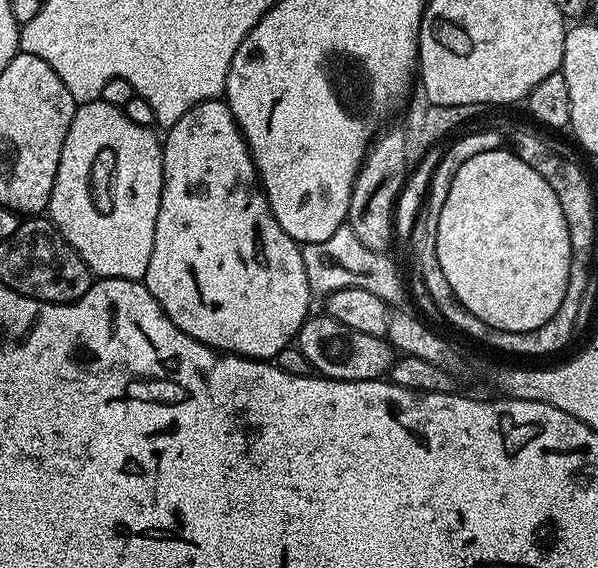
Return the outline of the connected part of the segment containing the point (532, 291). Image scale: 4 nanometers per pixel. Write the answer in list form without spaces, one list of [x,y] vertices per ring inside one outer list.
[[[509,149],[475,153],[475,157],[467,157],[459,165],[439,213],[437,255],[443,276],[458,301],[480,321],[509,331],[535,330],[555,316],[567,291],[572,263],[567,222],[554,190],[531,165]]]

